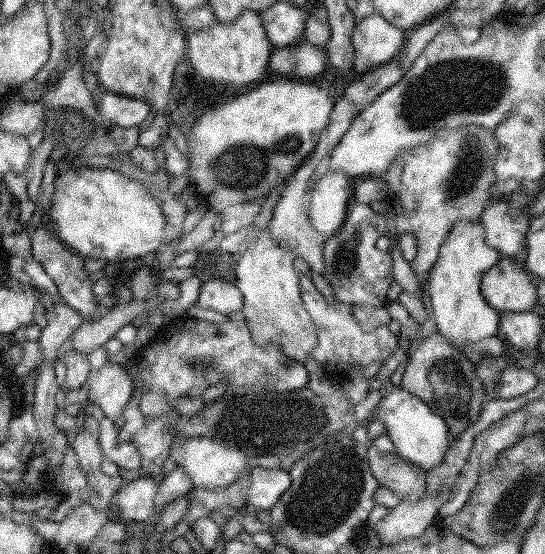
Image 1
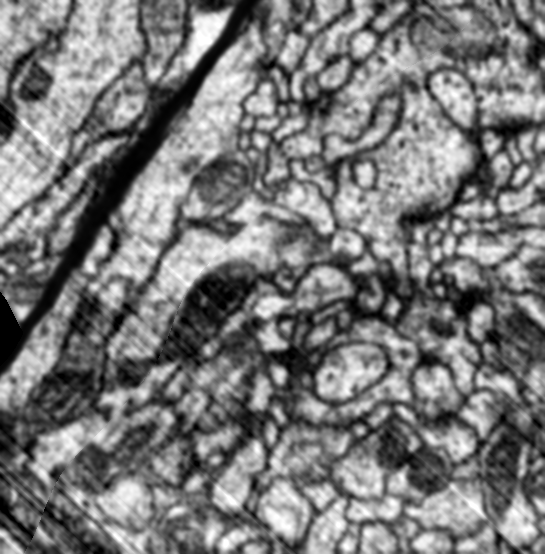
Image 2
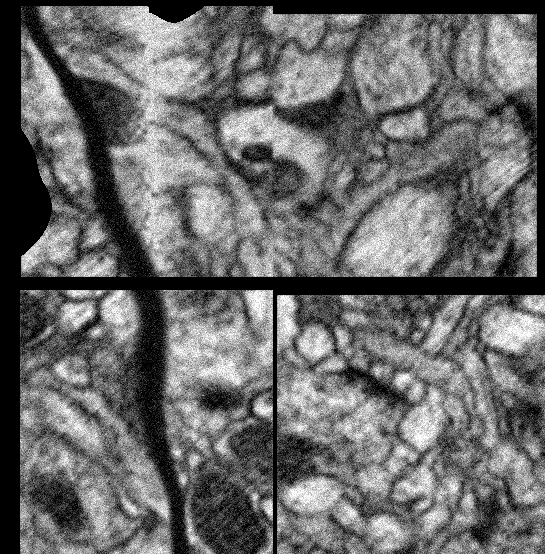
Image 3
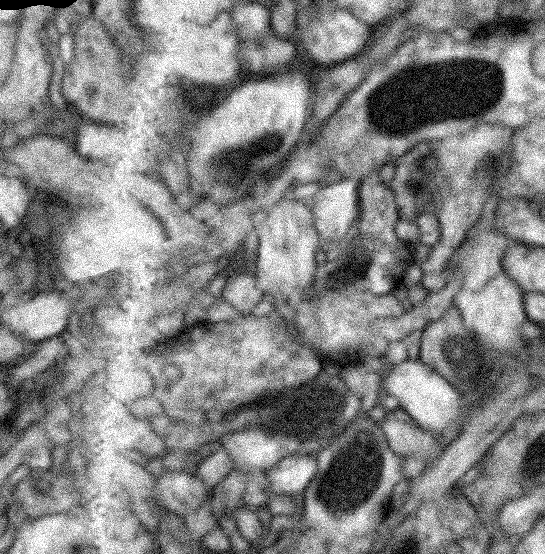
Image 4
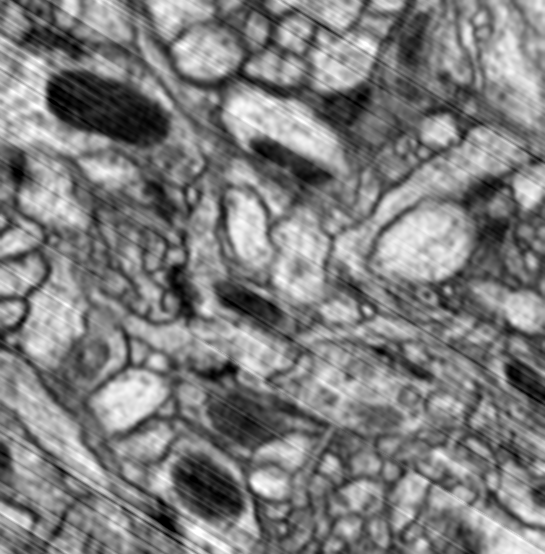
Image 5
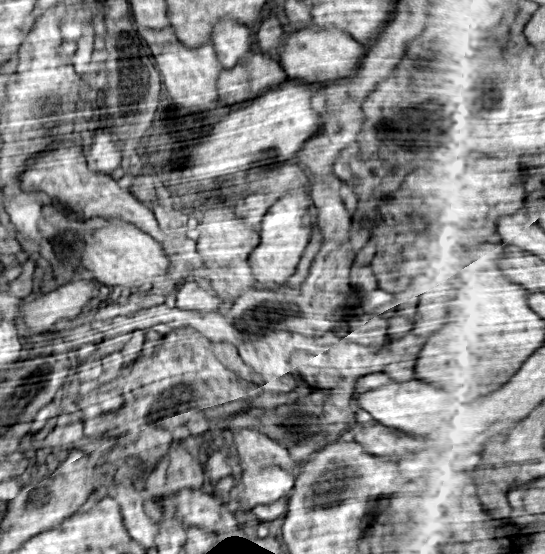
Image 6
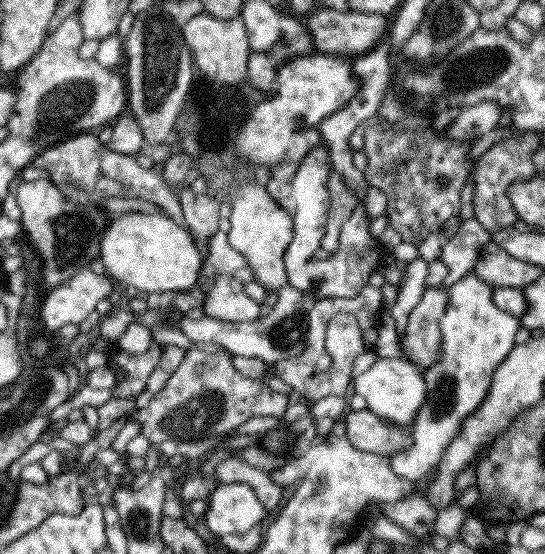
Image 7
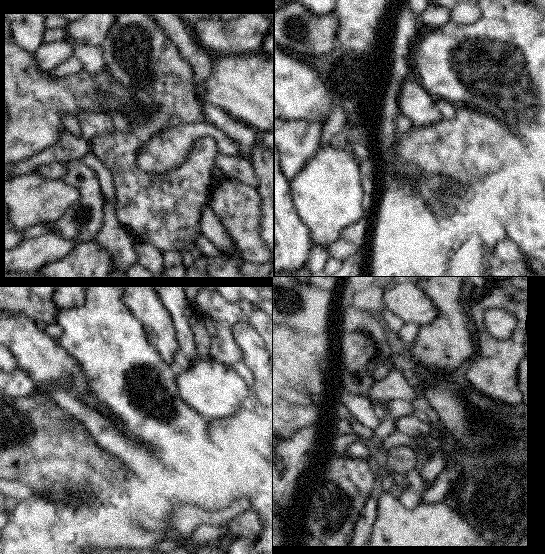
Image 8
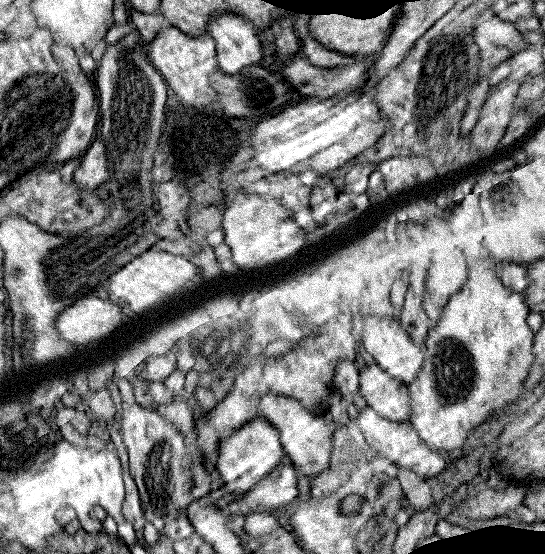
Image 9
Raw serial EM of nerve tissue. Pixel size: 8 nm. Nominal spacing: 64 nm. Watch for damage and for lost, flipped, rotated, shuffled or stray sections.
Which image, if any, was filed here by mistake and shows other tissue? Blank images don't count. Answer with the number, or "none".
2

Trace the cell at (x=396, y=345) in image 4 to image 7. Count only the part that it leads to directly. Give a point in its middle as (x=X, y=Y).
(x=364, y=363)

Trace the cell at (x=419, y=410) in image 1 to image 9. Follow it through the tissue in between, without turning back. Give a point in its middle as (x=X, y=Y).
(x=385, y=342)

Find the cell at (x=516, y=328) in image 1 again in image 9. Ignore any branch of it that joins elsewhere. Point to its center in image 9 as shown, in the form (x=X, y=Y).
(x=514, y=276)

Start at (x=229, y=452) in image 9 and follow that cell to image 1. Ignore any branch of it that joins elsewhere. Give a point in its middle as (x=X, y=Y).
(x=268, y=485)

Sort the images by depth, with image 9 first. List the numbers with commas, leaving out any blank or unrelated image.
9, 8, 7, 6, 5, 4, 3, 1

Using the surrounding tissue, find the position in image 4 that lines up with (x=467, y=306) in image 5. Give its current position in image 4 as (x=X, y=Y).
(x=111, y=308)

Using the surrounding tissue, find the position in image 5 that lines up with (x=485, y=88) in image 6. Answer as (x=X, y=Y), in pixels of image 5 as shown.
(x=63, y=88)

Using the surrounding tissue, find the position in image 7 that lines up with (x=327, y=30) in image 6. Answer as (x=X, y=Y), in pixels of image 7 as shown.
(x=358, y=10)

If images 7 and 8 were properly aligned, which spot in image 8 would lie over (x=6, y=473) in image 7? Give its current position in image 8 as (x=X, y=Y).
(x=482, y=469)

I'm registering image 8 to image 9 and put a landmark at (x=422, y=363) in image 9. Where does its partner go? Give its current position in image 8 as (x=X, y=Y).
(x=187, y=393)

